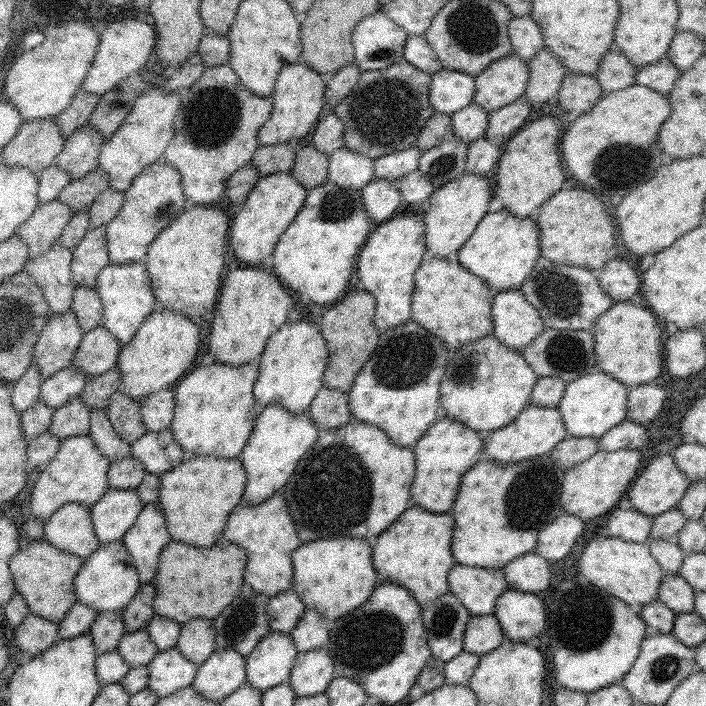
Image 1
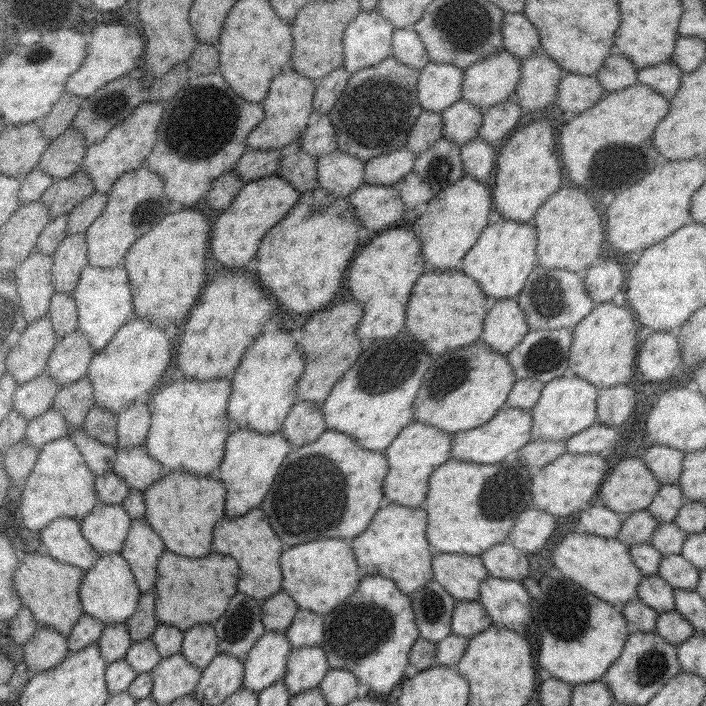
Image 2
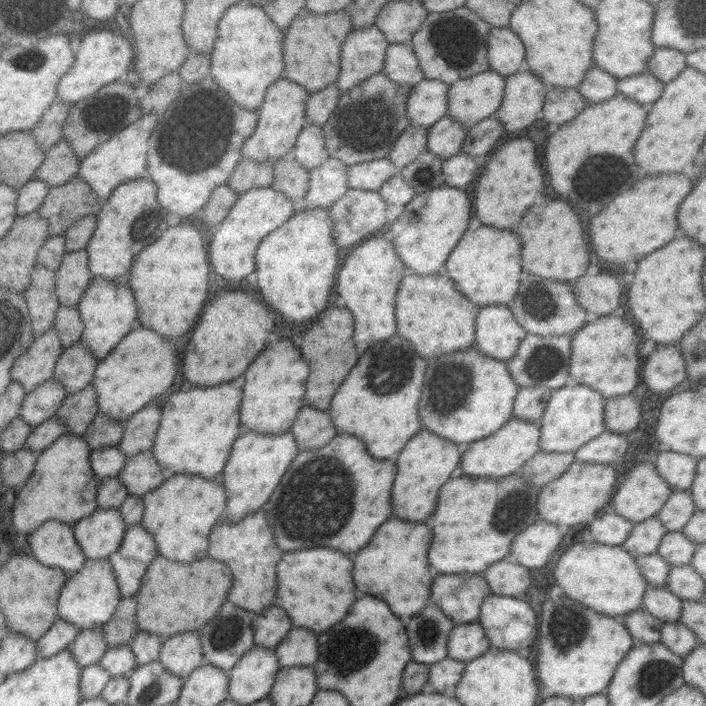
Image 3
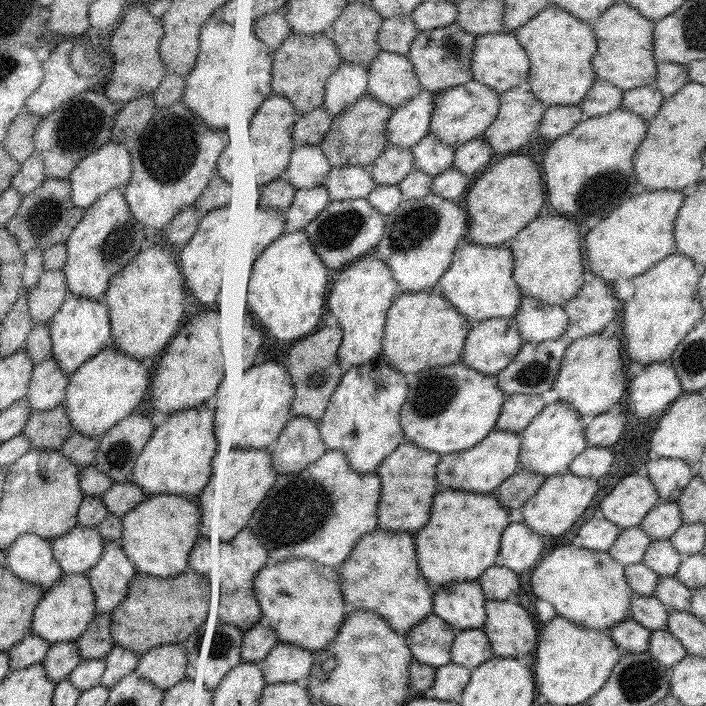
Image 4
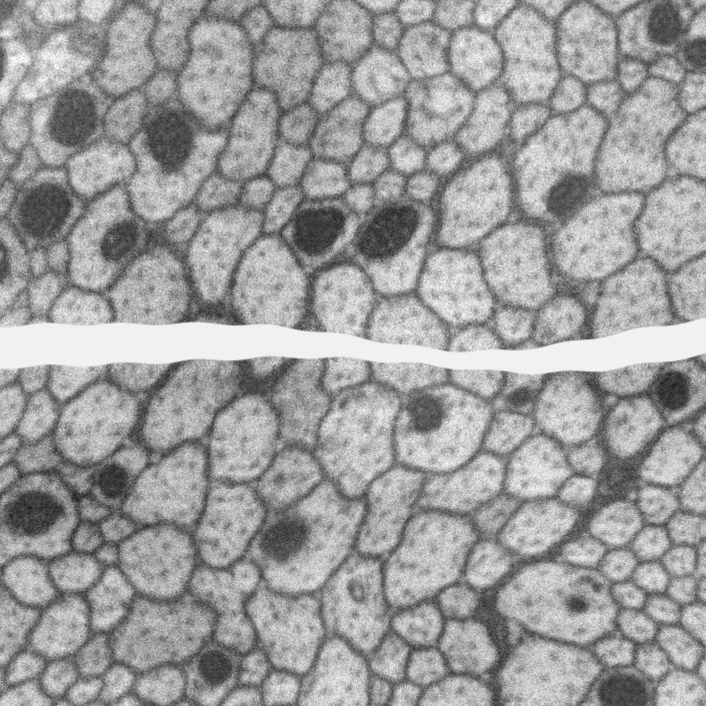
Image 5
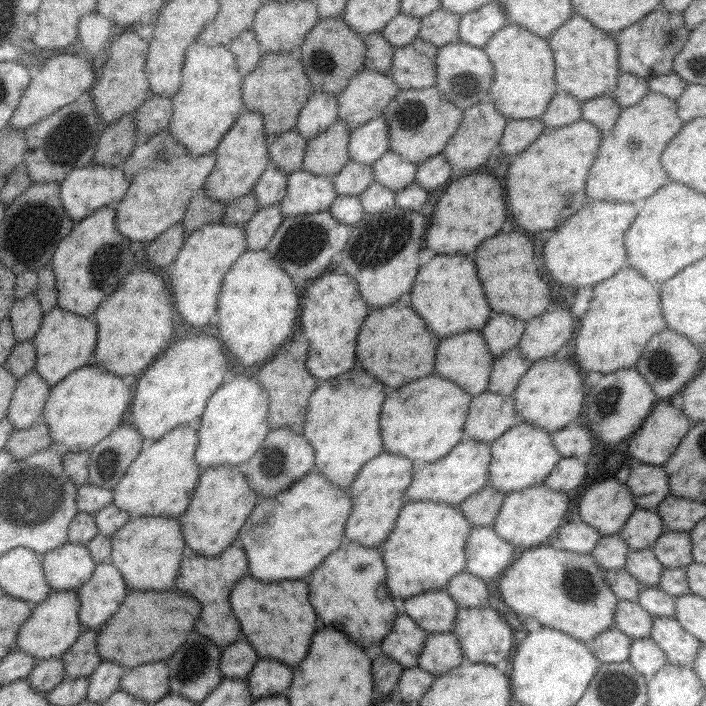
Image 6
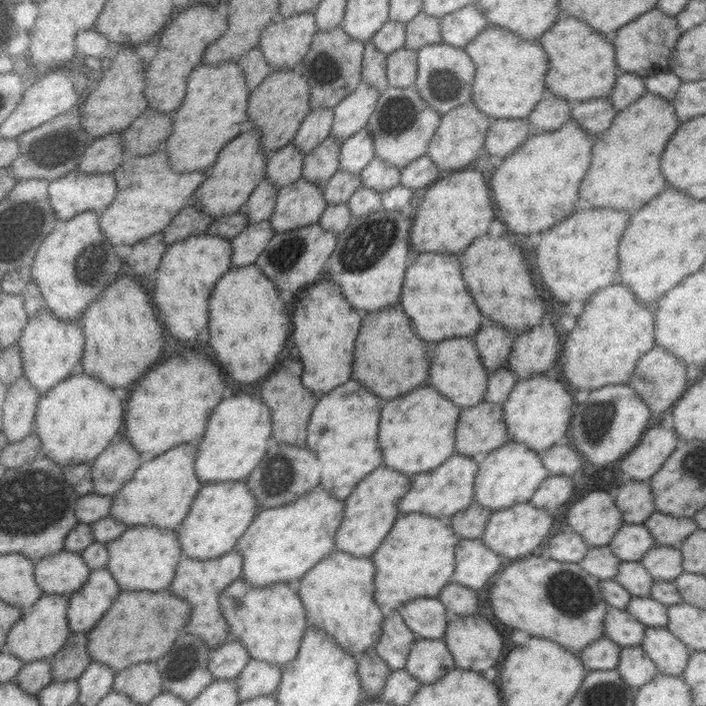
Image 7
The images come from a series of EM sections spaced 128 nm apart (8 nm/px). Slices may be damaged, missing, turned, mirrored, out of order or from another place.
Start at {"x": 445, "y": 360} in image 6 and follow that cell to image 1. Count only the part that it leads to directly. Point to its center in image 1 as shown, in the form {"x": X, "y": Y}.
{"x": 514, "y": 323}

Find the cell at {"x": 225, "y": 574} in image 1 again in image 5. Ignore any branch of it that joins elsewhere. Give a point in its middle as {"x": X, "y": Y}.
{"x": 148, "y": 639}

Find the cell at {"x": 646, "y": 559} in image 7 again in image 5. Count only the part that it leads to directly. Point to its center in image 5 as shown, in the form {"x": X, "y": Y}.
{"x": 679, "y": 561}

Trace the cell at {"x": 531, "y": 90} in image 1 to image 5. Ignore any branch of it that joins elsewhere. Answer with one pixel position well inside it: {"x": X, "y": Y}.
{"x": 492, "y": 109}

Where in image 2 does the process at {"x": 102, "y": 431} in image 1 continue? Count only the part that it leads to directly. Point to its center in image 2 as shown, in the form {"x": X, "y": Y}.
{"x": 97, "y": 457}

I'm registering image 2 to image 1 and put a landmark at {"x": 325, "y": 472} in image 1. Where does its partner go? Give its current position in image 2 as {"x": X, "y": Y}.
{"x": 308, "y": 476}

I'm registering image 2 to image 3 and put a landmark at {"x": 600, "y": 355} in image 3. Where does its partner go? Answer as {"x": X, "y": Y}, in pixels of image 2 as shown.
{"x": 587, "y": 352}

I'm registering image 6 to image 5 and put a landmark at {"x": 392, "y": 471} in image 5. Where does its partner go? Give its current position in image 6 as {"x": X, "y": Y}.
{"x": 389, "y": 454}

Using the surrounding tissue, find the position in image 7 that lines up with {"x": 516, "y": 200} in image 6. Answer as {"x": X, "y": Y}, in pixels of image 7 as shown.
{"x": 515, "y": 194}

